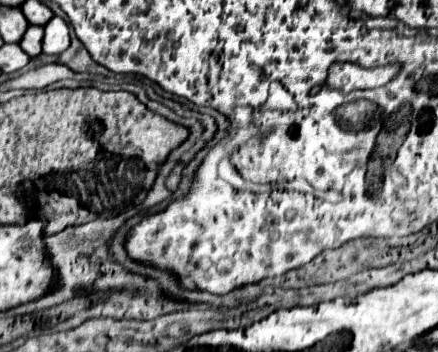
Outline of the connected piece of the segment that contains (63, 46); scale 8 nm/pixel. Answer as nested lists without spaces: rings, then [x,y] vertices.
[[[52,17],[46,25],[44,25],[44,53],[46,55],[60,55],[62,51],[66,51],[70,47],[70,31],[68,25],[62,17]]]

